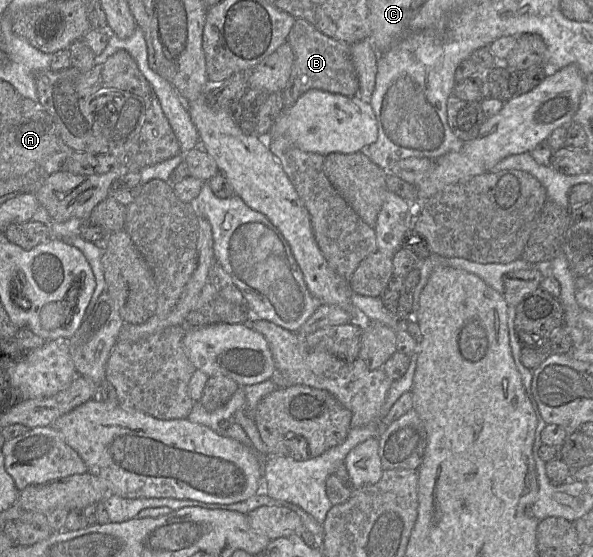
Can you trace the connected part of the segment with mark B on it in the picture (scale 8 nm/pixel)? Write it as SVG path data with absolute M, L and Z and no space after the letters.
M296 19L287 42L292 48L294 62L289 81L282 91L284 108L292 106L301 95L311 89L347 97L358 94L359 82L351 60L350 45L326 36L304 19Z

